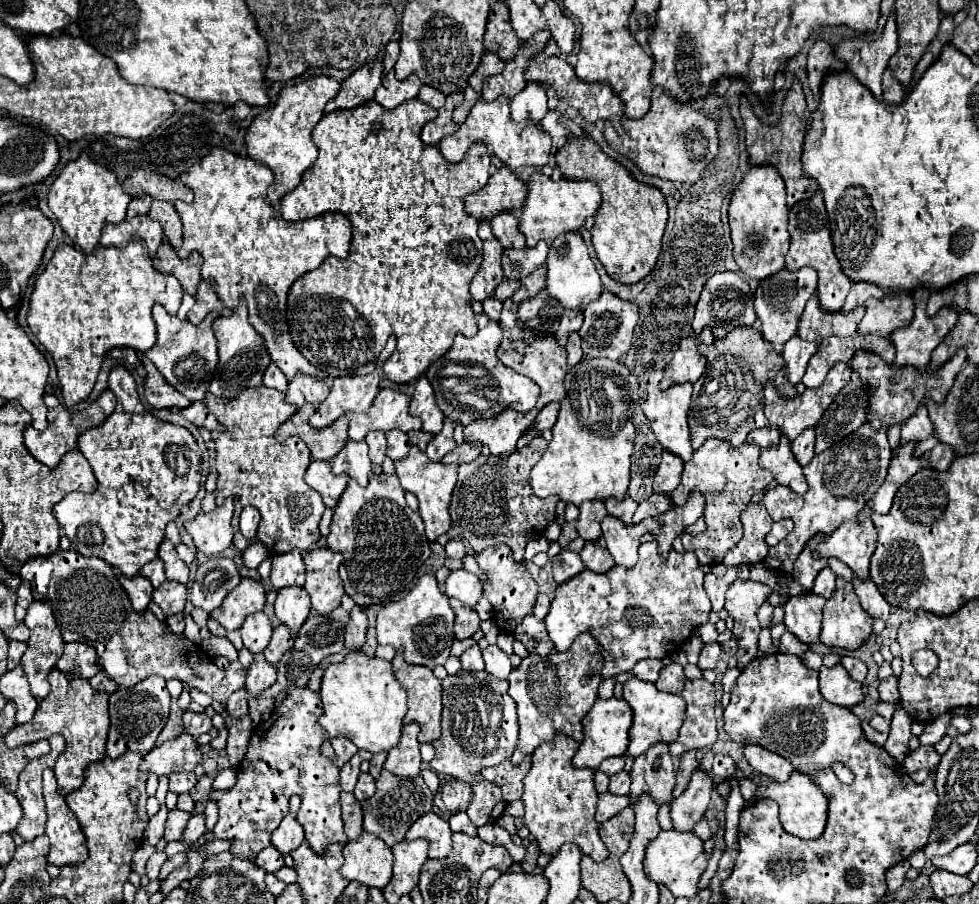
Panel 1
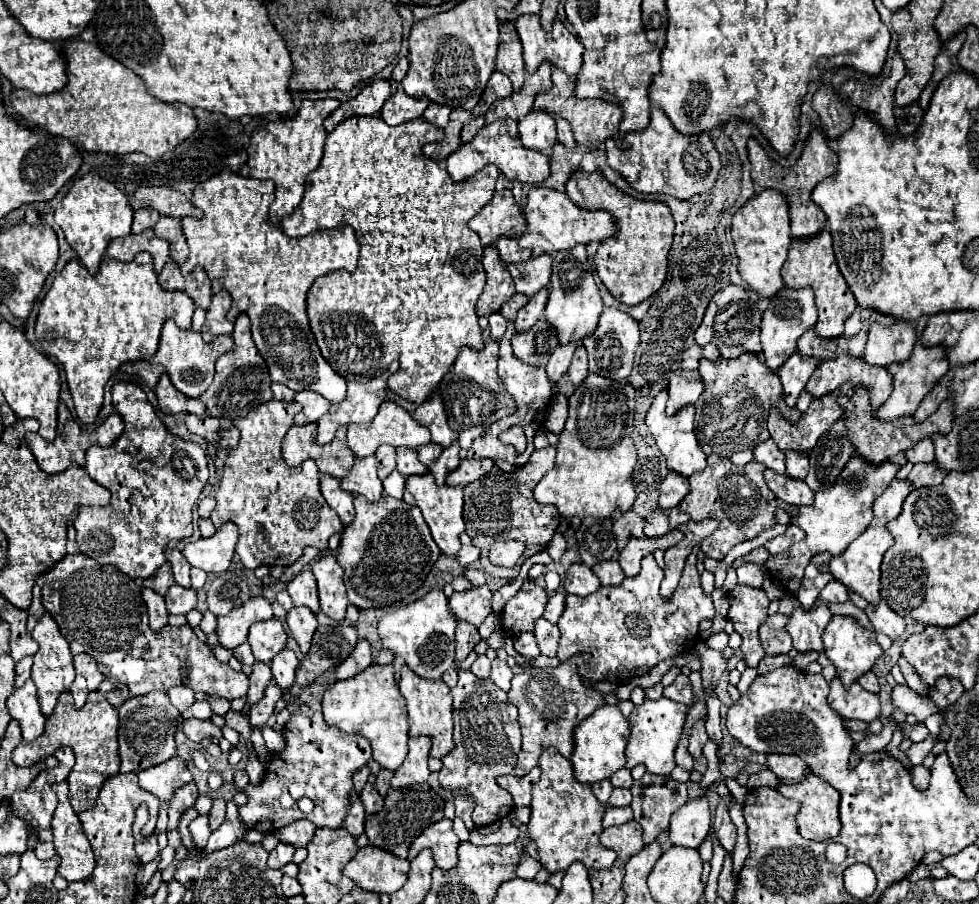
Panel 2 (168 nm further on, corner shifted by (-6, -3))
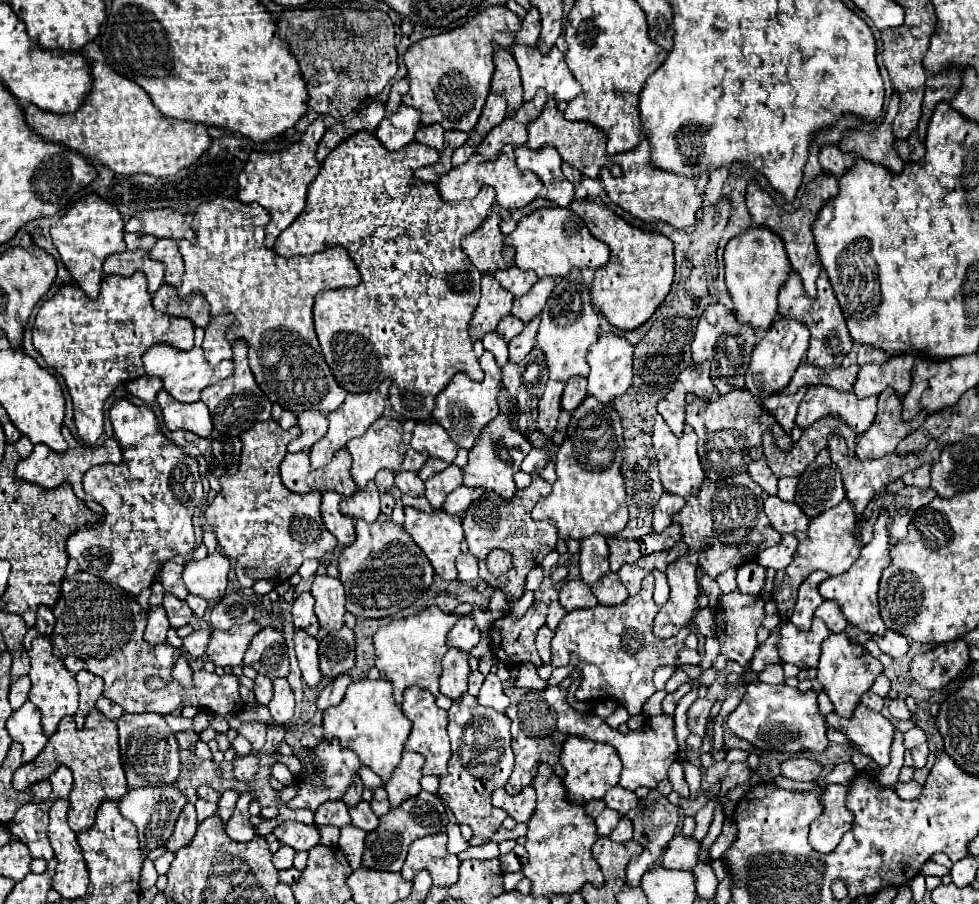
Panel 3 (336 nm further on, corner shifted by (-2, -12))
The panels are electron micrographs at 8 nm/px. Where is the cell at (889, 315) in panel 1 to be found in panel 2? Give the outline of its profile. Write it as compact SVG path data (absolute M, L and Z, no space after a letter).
M895 319L891 327L873 323L869 329L869 341L865 347L863 361L867 365L877 365L877 367L903 363L913 353L915 343L917 343L915 327L909 321Z

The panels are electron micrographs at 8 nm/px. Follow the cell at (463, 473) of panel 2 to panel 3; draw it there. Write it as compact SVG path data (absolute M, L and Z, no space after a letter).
M459 486L457 490L453 490L449 496L447 496L447 500L445 500L445 504L443 504L443 510L445 512L449 512L449 514L465 514L465 508L473 502L473 500L477 500L479 496L483 494L483 488L469 488L469 486Z

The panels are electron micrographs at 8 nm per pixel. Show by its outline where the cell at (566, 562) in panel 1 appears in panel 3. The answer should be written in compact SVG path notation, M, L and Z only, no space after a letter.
M567 580L561 586L559 602L571 612L577 608L591 608L597 604L597 598L593 596L591 588L583 580Z

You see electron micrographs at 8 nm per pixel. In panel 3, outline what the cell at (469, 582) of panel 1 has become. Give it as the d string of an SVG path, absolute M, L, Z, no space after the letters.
M459 614L457 622L447 634L447 640L449 646L463 648L465 652L469 652L479 642L479 628L475 624L475 618L471 614Z

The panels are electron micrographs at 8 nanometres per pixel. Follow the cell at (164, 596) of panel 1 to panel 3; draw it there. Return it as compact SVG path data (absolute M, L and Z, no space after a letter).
M165 592L165 598L163 598L163 608L167 610L167 616L169 616L169 622L173 628L181 628L189 622L193 610L187 606L185 600L179 600L175 598L173 594Z

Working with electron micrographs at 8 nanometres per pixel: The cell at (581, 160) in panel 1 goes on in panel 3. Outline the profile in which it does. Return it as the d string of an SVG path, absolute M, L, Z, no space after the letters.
M573 200L569 208L573 208L573 212L587 224L595 238L611 248L611 260L603 268L595 270L595 280L591 284L595 308L621 330L641 326L669 294L673 282L673 242L665 234L643 232L641 228L627 224L605 204L597 204L593 200Z

